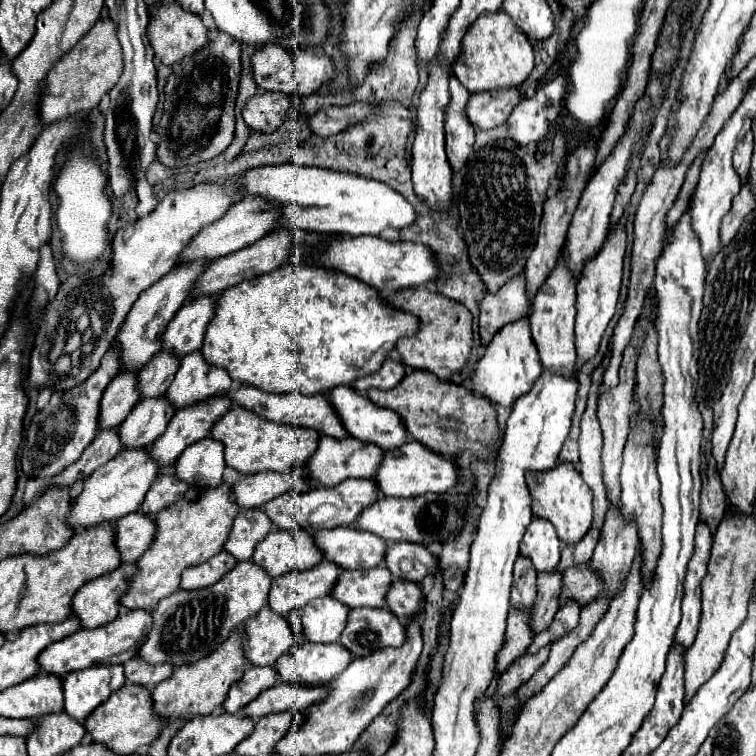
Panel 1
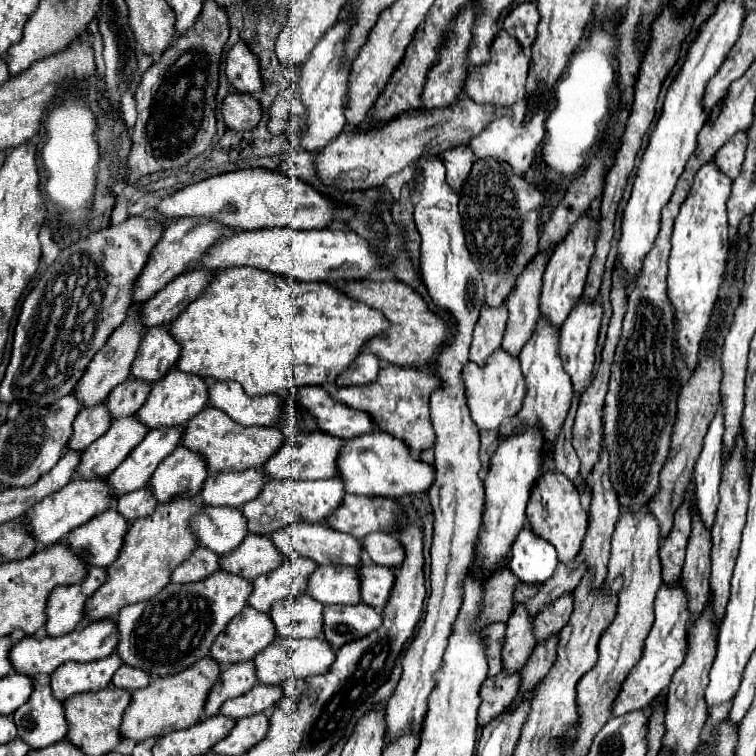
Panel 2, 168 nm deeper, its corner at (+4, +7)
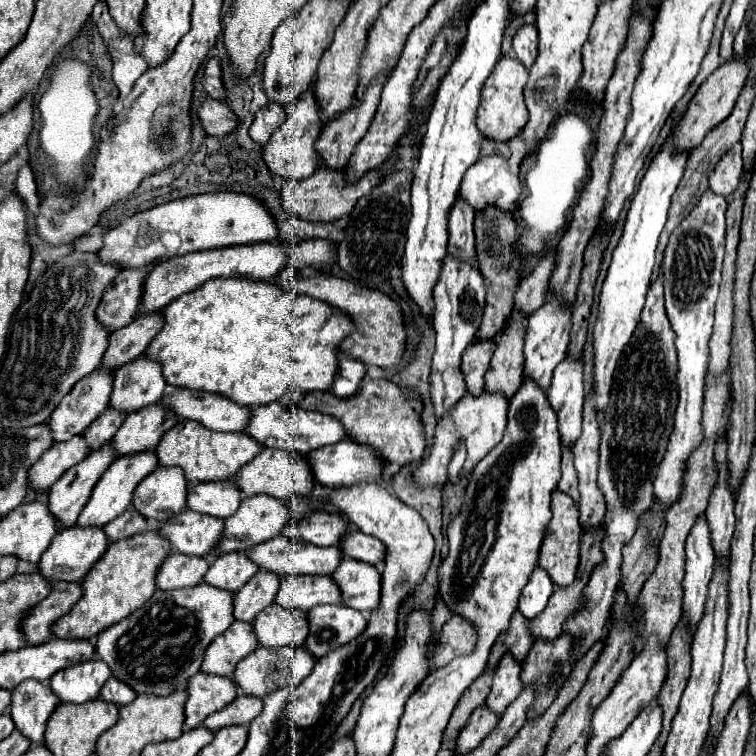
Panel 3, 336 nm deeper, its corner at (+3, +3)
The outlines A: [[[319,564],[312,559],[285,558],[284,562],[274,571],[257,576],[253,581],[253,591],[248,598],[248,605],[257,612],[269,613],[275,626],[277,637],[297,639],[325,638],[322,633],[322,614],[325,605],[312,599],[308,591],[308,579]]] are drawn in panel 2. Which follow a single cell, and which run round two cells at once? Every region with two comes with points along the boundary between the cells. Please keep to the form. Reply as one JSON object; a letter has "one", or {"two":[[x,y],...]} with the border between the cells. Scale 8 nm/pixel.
{"A":{"two":[[306,593],[289,595],[277,600],[268,609],[269,612]]}}

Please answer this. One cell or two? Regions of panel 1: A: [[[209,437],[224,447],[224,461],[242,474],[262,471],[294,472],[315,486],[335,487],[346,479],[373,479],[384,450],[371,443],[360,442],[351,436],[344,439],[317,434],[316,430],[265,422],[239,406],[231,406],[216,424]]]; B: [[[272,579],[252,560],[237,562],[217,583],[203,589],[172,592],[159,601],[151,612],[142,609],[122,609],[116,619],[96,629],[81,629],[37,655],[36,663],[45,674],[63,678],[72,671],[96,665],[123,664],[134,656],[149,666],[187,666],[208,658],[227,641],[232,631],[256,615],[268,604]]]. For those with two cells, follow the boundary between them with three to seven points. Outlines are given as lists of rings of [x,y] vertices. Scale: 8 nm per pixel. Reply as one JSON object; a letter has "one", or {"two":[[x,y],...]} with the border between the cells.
{"A":{"two":[[320,434],[316,440],[316,447],[307,460],[297,464],[292,469],[293,471]]},"B":{"two":[[151,612],[151,622],[135,650],[137,655]]}}

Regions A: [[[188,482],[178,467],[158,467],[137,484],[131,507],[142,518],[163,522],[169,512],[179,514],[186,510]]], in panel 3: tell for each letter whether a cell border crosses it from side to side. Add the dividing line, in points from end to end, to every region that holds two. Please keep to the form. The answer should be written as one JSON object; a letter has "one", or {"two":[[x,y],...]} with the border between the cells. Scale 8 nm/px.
{"A":"one"}

